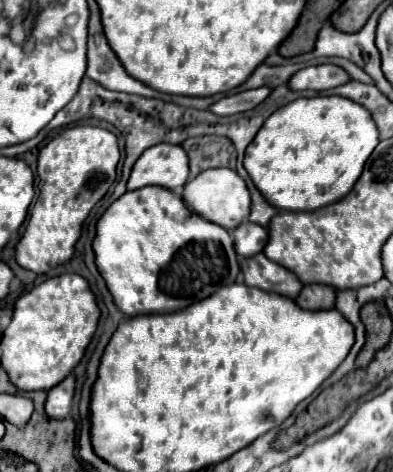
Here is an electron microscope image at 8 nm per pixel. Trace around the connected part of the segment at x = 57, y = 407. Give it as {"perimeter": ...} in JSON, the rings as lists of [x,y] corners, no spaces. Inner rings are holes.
{"perimeter":[[[68,375],[60,385],[48,391],[46,399],[46,413],[52,419],[64,419],[70,415],[72,399],[76,391],[76,375]]]}

